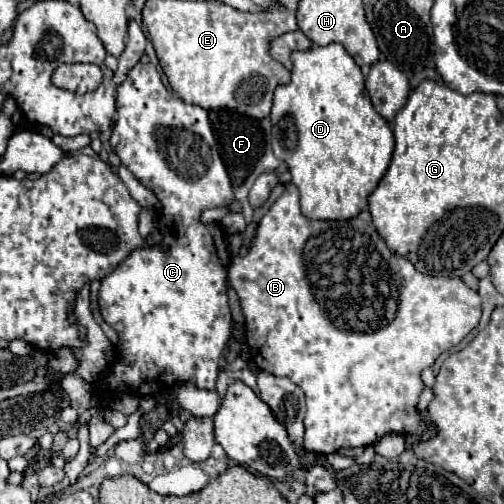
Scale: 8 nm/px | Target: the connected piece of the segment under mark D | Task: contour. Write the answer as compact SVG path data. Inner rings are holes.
M342 44L316 46L308 50L292 52L292 78L274 90L274 104L270 112L272 120L272 148L276 158L282 158L290 172L292 182L300 190L302 214L312 220L346 220L360 214L366 208L368 196L388 170L394 134L390 124L376 112L372 100L364 88L364 76L354 58Z

